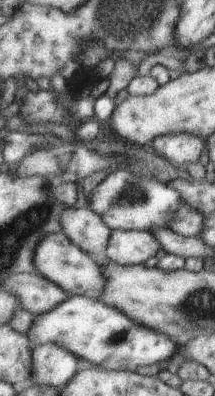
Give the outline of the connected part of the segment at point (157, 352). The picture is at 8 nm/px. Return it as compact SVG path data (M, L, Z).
M83 295L70 296L53 310L35 315L27 335L32 347L40 344L59 344L68 348L69 352L76 353L81 360L92 362L94 367L116 371L121 371L122 365L126 370L136 371L139 367L165 363L177 354L180 346L176 339L153 332L145 328L145 325L133 322L117 308Z

